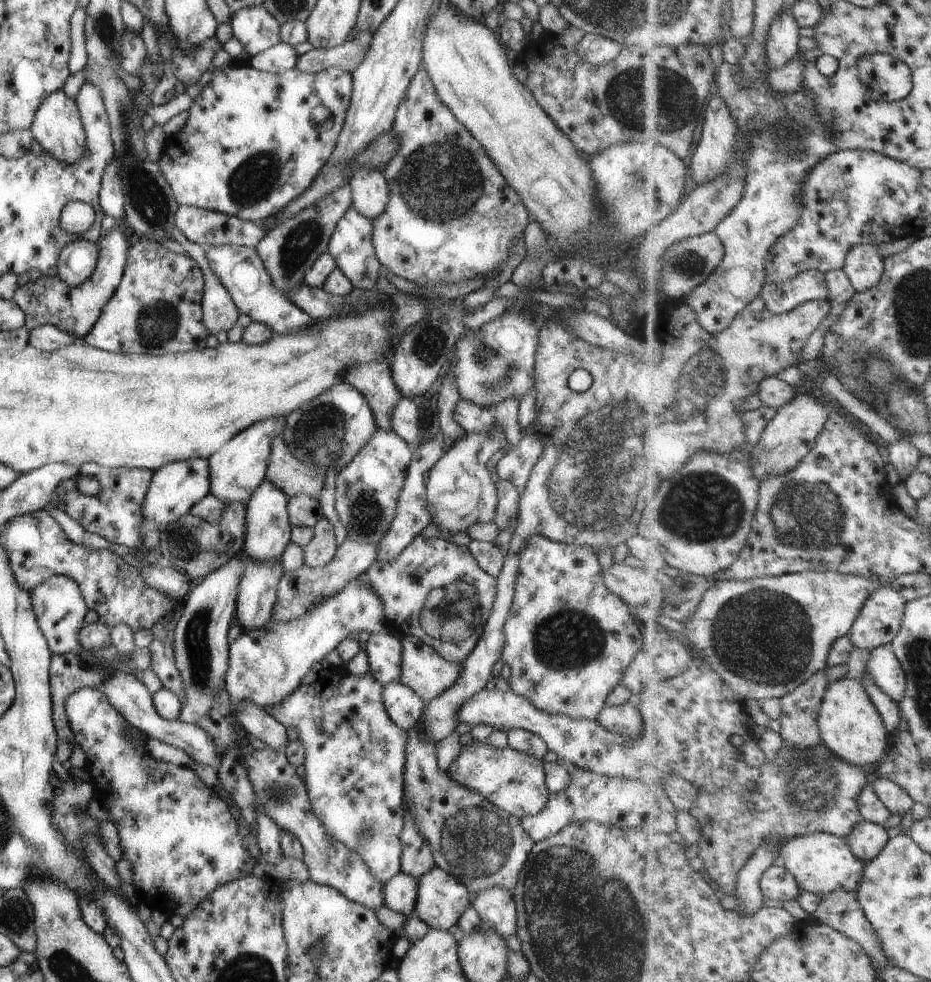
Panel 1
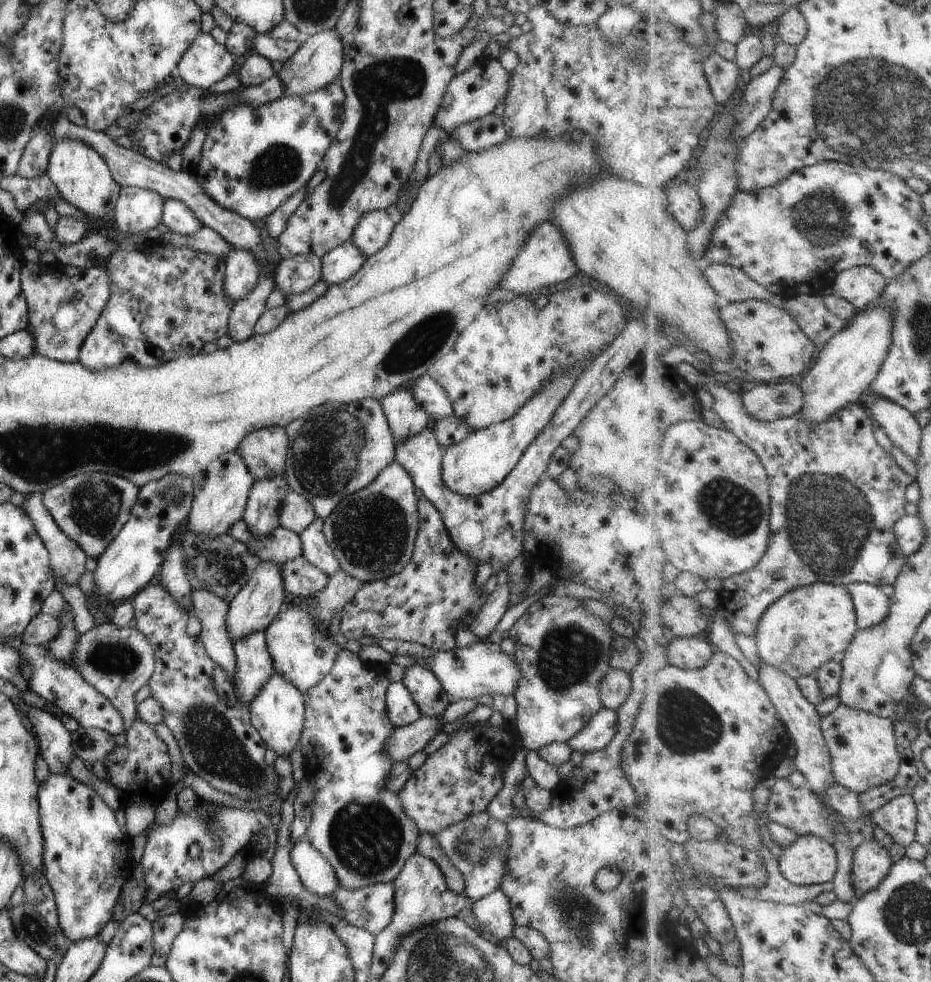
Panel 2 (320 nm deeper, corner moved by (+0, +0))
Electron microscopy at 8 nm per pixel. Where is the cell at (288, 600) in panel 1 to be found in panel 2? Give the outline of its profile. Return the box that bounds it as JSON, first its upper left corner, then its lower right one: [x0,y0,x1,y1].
[265,597,341,693]

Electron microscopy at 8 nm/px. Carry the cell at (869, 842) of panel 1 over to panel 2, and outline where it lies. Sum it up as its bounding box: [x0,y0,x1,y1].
[853,840,894,894]

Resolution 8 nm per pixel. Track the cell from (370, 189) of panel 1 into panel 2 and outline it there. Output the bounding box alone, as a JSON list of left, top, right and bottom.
[350,209,395,256]

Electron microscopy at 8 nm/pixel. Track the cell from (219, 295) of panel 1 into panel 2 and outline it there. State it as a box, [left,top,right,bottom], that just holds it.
[223,248,260,302]

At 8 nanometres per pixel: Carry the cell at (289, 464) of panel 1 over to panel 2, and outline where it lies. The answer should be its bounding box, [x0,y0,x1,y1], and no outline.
[236,426,287,480]

